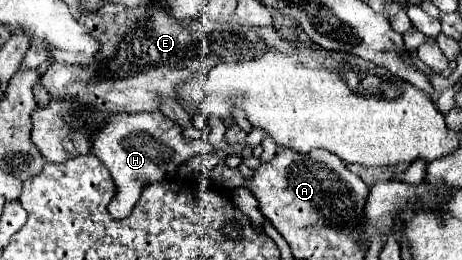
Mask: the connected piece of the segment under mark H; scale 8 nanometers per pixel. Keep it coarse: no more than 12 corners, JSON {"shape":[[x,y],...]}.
{"shape":[[159,111],[113,115],[93,153],[117,185],[107,211],[131,213],[141,185],[215,153]]}

